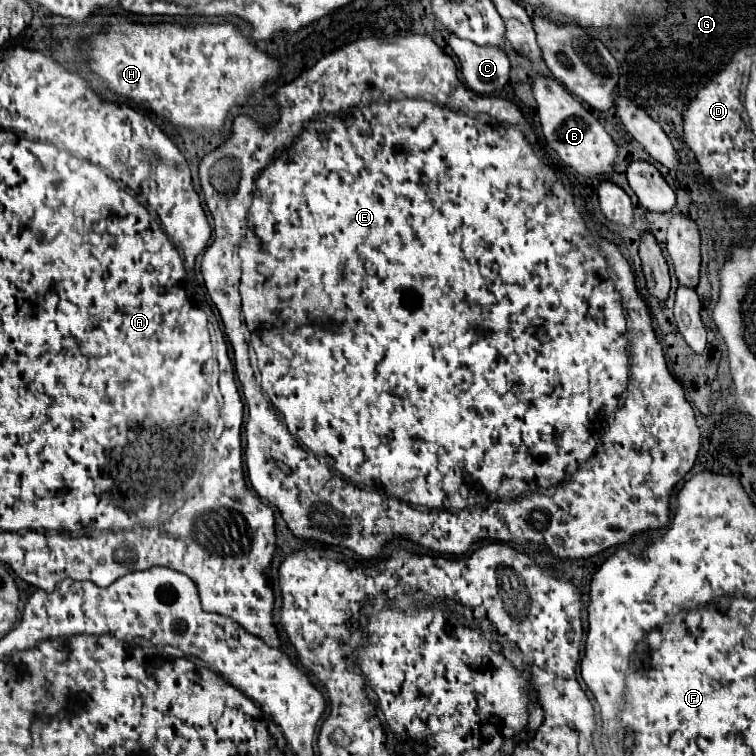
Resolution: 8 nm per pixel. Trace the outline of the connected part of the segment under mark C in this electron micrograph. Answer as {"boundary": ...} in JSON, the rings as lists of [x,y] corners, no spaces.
{"boundary":[[[450,34],[448,44],[460,60],[466,86],[476,94],[494,94],[508,82],[510,62],[502,48],[478,46],[456,34]]]}

